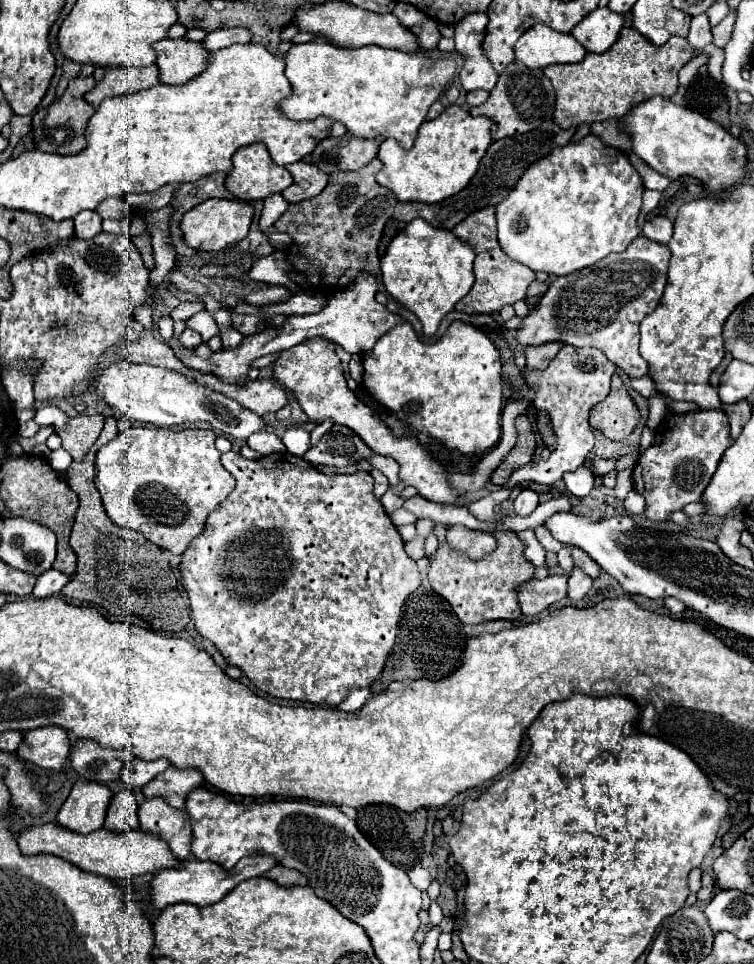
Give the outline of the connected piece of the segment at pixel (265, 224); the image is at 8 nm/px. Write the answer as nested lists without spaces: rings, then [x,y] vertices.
[[[274,194],[264,198],[264,208],[260,216],[260,228],[262,232],[268,232],[274,226],[274,218],[280,218],[288,208],[288,202],[284,200],[282,194]]]

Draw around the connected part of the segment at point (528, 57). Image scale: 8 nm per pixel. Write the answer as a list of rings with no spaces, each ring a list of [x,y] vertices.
[[[536,24],[516,42],[516,60],[532,68],[550,64],[570,64],[584,60],[584,46],[572,36],[546,24]]]

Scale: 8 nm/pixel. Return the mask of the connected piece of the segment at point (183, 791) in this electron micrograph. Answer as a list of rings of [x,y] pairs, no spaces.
[[[170,766],[162,774],[158,774],[154,780],[150,780],[142,788],[142,794],[148,800],[150,798],[164,798],[170,806],[182,810],[188,790],[198,788],[202,782],[204,782],[204,778],[202,778],[202,774],[198,770],[194,770],[194,768],[180,770],[180,768]]]

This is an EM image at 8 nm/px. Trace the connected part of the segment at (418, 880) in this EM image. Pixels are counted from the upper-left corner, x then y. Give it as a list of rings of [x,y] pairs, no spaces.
[[[422,864],[412,866],[412,868],[408,870],[408,878],[410,878],[410,882],[412,882],[416,888],[420,888],[420,890],[426,890],[426,888],[434,882],[434,876],[432,876],[430,868],[426,868],[426,866],[422,866]]]

